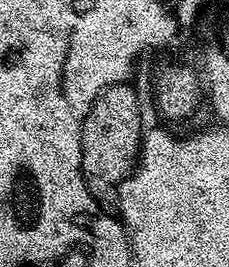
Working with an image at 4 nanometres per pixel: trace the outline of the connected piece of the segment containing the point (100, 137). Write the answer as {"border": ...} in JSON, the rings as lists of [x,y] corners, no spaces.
{"border":[[[127,84],[104,91],[83,121],[80,132],[83,179],[98,205],[112,216],[119,214],[119,184],[131,176],[139,160],[143,122],[137,93]]]}

